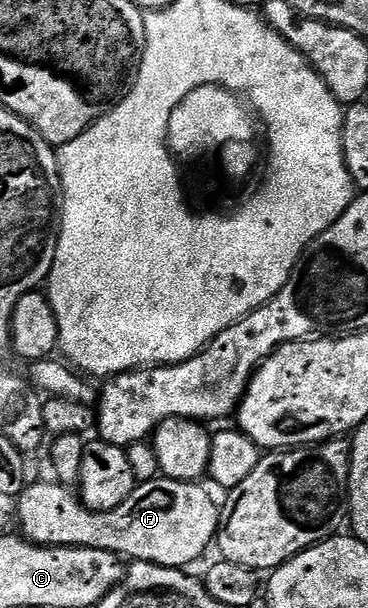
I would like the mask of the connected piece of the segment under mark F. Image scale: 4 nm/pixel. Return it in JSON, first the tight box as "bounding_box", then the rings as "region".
{"bounding_box":[17,476,219,569],"region":[[[156,476],[153,480],[140,483],[134,488],[132,495],[123,503],[119,503],[119,507],[115,507],[112,511],[103,511],[102,513],[94,513],[92,509],[81,503],[80,496],[76,492],[70,491],[66,486],[58,483],[51,483],[41,481],[38,485],[30,484],[25,492],[21,494],[17,502],[17,520],[19,522],[19,529],[28,540],[32,541],[34,545],[68,545],[70,547],[84,547],[86,549],[102,549],[108,553],[116,553],[125,559],[132,559],[133,561],[149,561],[152,565],[166,565],[168,569],[179,569],[183,565],[197,559],[203,555],[203,551],[207,546],[215,541],[217,535],[217,522],[219,520],[219,505],[218,502],[213,502],[209,498],[209,493],[205,489],[200,489],[200,484],[192,481],[176,481],[170,477]]]}

